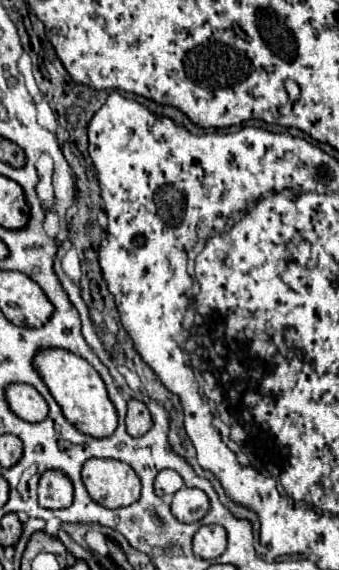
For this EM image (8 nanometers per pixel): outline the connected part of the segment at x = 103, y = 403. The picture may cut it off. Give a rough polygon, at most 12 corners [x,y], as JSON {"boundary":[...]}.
{"boundary":[[63,348],[35,368],[83,434],[109,438],[117,410],[99,372]]}

